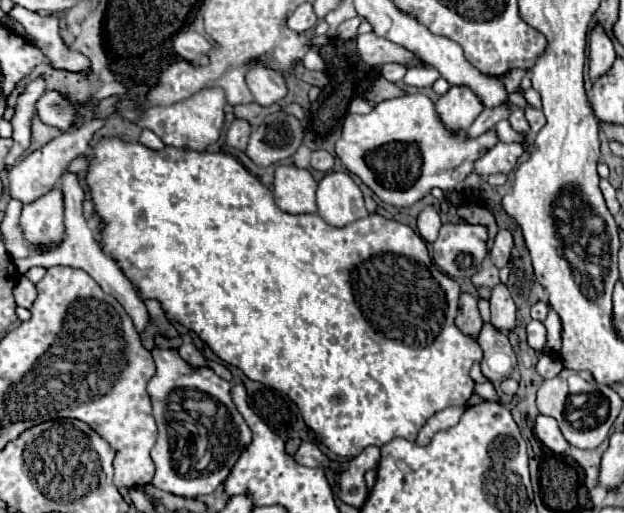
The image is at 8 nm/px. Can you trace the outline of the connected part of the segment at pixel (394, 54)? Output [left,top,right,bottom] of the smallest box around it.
[356,33,430,67]

